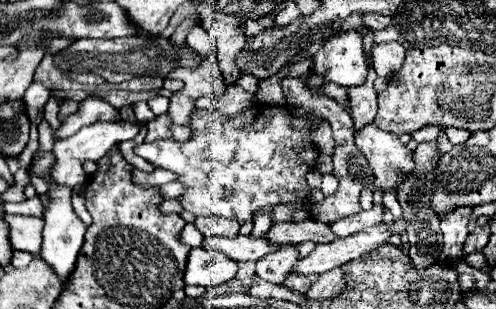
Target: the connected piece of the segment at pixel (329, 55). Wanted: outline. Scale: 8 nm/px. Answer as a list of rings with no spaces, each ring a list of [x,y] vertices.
[[[346,30],[328,38],[324,46],[312,56],[312,74],[320,76],[324,84],[334,82],[344,88],[360,86],[364,84],[370,70],[368,56],[364,52],[362,34],[358,30]]]

